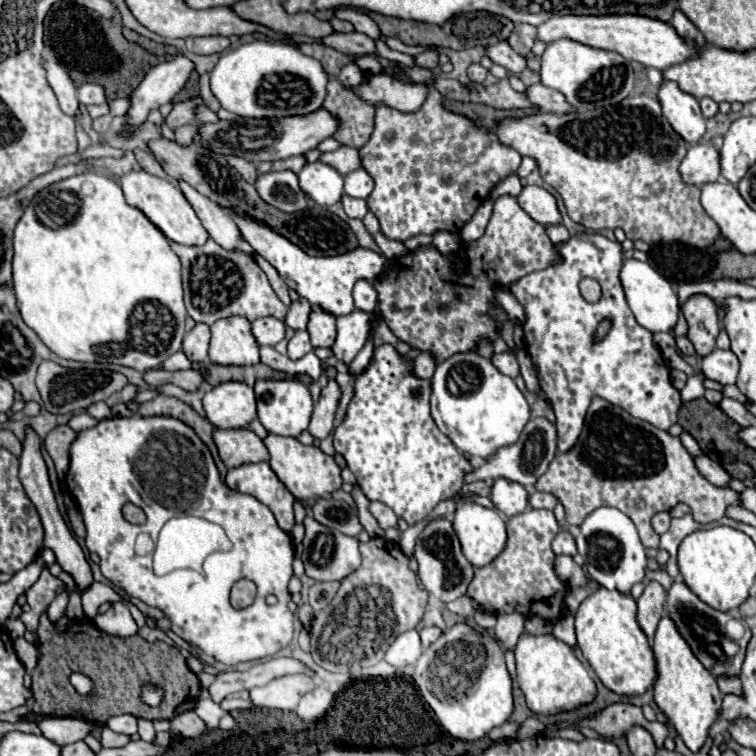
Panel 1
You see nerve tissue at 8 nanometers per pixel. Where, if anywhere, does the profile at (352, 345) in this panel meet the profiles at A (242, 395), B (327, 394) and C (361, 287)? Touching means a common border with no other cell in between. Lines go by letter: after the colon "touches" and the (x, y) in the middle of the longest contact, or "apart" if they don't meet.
A: apart
B: apart
C: touches (366, 311)

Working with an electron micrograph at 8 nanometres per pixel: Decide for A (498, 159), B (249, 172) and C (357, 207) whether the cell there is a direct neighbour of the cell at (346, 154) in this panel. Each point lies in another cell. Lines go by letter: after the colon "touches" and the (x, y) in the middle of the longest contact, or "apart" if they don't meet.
A: touches (359, 158)
B: apart
C: apart

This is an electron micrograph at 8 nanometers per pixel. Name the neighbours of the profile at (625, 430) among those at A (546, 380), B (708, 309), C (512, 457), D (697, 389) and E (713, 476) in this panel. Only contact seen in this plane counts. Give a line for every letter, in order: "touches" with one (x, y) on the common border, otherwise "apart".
A: touches (617, 406)
B: apart
C: touches (545, 471)
D: apart
E: touches (704, 476)

